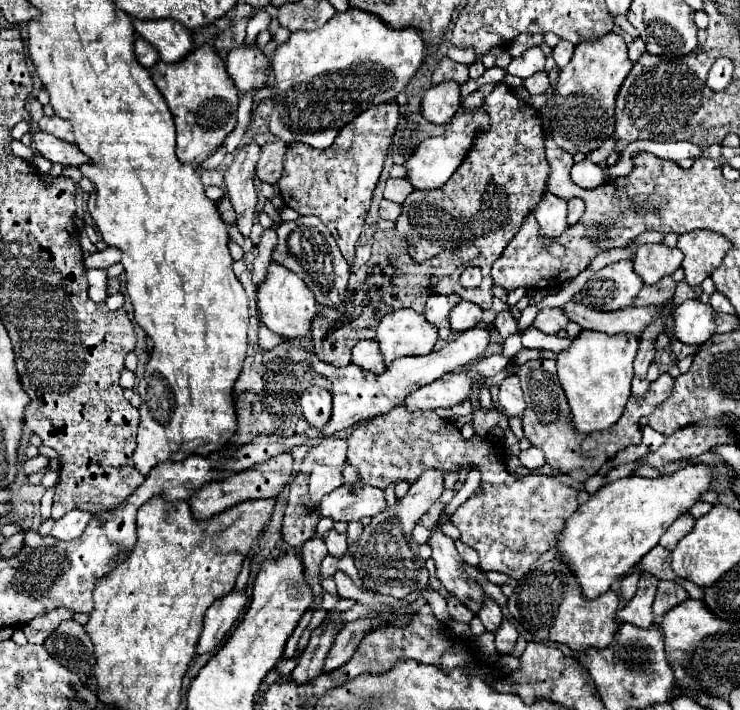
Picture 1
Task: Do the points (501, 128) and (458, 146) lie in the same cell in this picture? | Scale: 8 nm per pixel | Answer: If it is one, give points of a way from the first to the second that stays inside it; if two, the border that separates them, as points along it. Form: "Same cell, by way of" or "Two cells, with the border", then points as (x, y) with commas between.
Two cells, with the border (445, 184), (468, 157), (469, 151), (475, 146), (475, 141), (479, 138), (479, 135), (489, 132), (491, 118), (489, 117), (485, 101)

